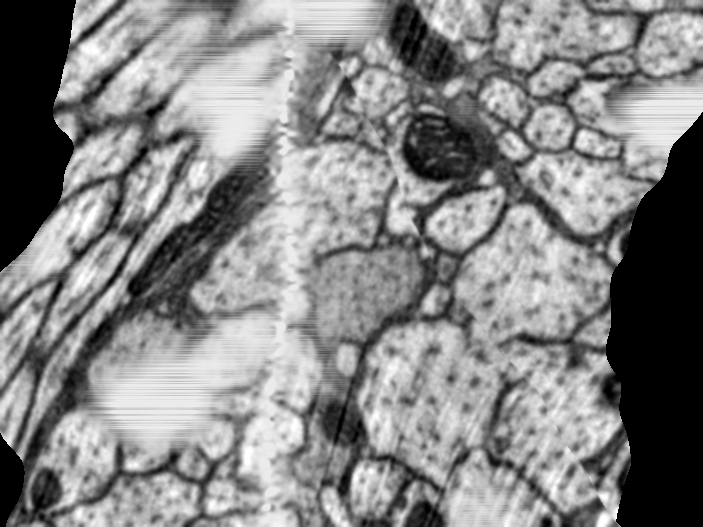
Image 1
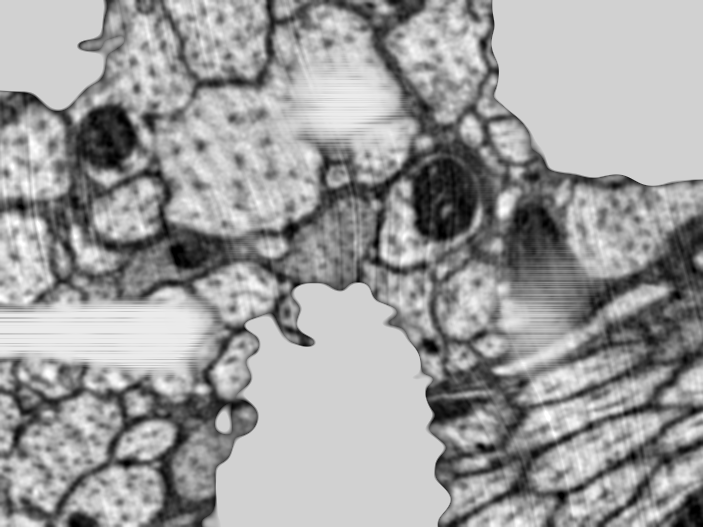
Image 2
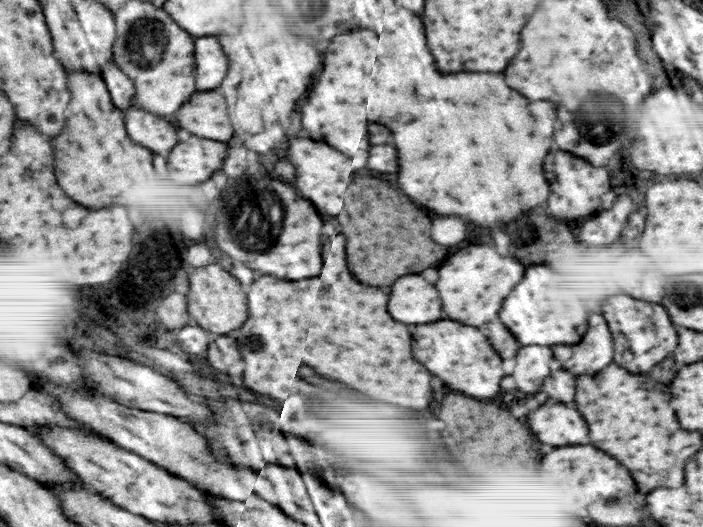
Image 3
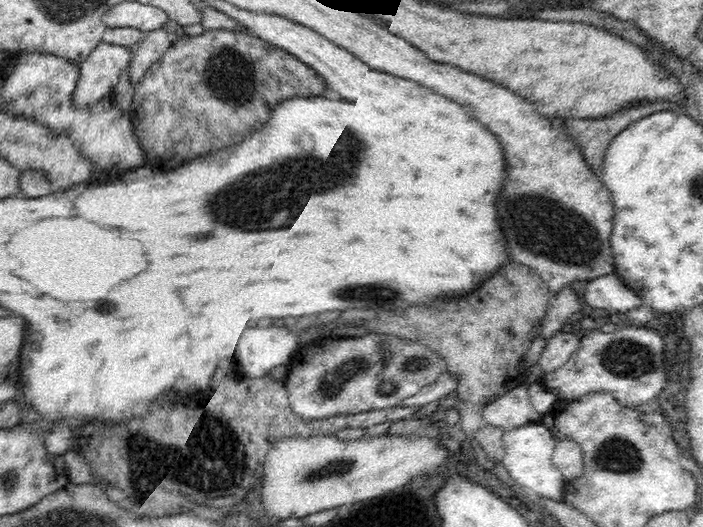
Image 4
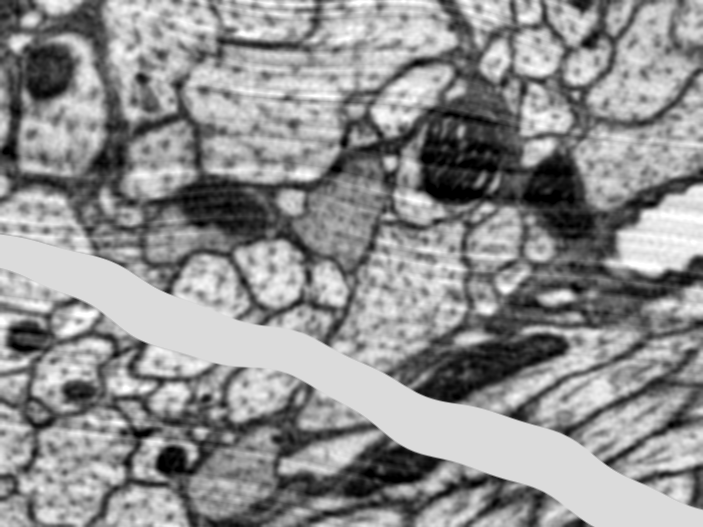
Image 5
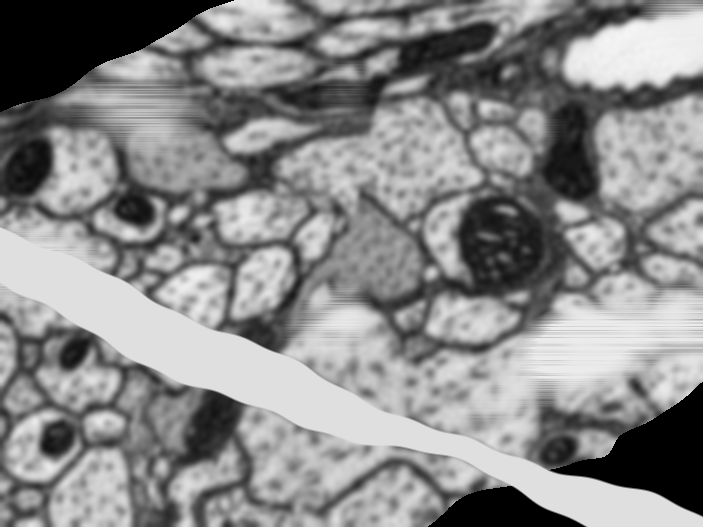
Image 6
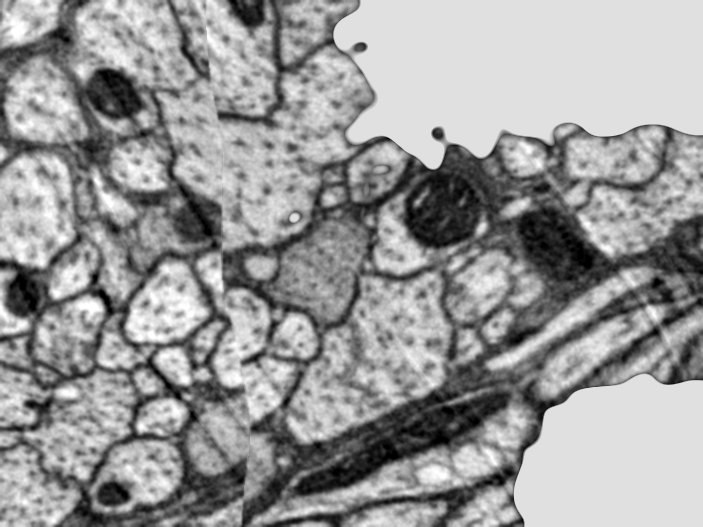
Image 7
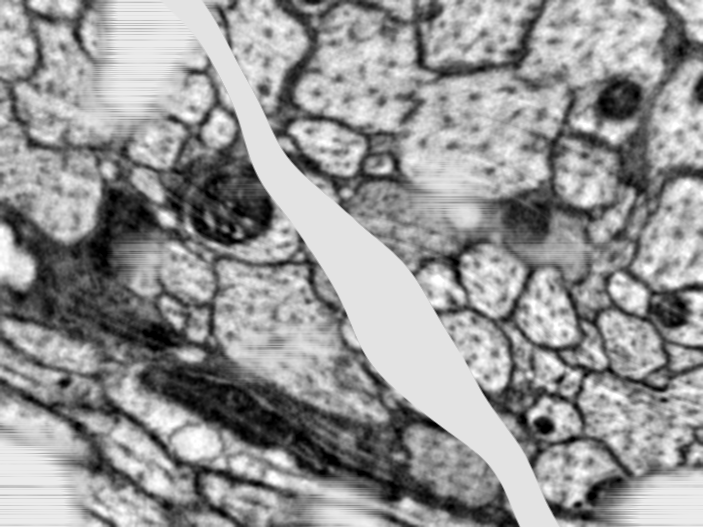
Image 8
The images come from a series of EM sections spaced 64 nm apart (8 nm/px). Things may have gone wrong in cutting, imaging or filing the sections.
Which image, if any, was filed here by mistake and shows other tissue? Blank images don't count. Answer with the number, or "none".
4

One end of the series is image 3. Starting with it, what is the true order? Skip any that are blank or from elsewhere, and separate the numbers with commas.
3, 2, 7, 1, 8, 5, 6

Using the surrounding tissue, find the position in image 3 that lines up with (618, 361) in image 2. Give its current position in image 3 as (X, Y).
(80, 363)

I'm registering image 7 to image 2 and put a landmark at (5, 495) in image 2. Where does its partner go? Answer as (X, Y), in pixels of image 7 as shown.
(36, 465)

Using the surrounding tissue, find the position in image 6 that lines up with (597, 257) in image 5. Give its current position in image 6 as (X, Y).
(566, 79)

